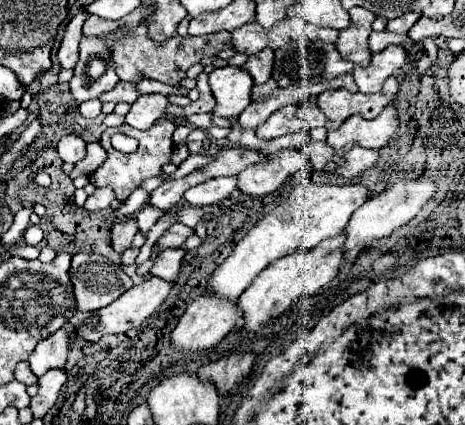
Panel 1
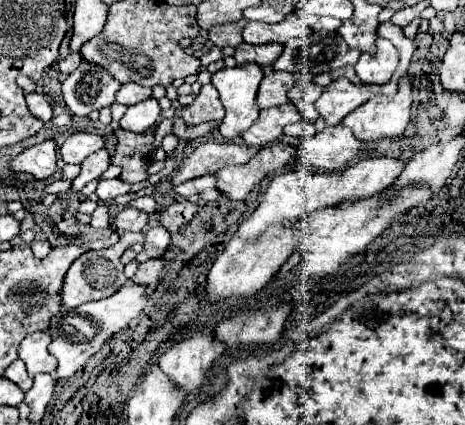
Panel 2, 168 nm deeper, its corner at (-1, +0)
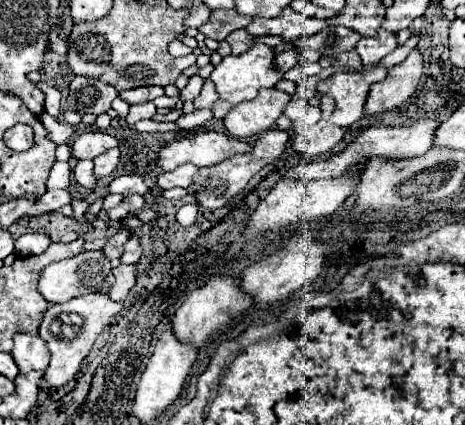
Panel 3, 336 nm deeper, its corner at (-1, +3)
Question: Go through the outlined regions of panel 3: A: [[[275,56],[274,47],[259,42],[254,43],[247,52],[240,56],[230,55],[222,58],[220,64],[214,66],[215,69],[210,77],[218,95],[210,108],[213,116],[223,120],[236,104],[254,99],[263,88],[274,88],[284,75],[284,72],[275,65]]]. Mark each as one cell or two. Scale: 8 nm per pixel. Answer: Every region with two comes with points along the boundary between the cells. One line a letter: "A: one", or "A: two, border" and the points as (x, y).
A: one

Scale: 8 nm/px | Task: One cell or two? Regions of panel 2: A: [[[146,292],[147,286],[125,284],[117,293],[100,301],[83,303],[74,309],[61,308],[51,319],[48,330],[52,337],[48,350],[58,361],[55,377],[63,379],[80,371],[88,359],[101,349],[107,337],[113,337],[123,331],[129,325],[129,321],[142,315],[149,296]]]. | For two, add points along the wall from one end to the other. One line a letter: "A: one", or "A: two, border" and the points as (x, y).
A: one

